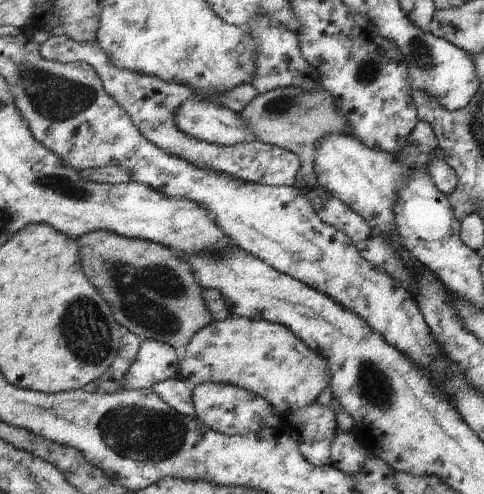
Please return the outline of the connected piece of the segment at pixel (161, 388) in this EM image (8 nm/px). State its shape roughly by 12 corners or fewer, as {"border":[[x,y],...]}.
{"border":[[181,376],[152,389],[179,414],[198,418],[195,384]]}

